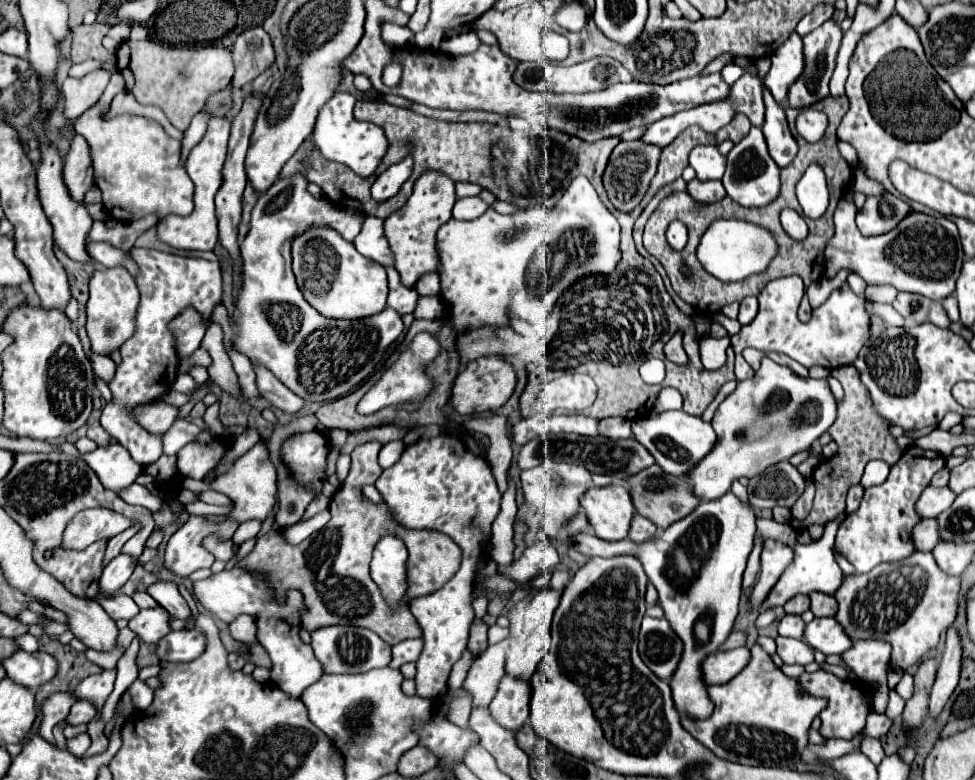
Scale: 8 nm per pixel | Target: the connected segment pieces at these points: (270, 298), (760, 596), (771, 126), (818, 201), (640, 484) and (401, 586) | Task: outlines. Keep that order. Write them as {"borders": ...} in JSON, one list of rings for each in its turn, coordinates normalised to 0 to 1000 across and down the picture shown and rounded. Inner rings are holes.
{"borders":[[[[305,221],[296,228],[288,228],[282,233],[272,249],[266,251],[259,272],[257,272],[257,292],[247,313],[247,331],[249,331],[249,372],[245,374],[245,426],[241,433],[241,444],[245,451],[249,451],[257,464],[266,464],[272,472],[276,472],[296,500],[301,500],[305,508],[309,508],[315,515],[337,515],[344,510],[350,510],[358,505],[362,497],[366,497],[372,487],[378,485],[378,479],[385,474],[385,469],[391,464],[395,449],[411,431],[413,413],[411,403],[403,395],[395,395],[393,400],[368,408],[368,410],[339,410],[329,405],[313,382],[311,374],[305,369],[303,354],[298,349],[298,308],[309,300],[309,295],[315,295],[317,290],[342,290],[354,308],[362,308],[372,290],[374,274],[364,267],[350,267],[356,269],[356,285],[350,285],[348,269],[339,267],[335,259],[325,256],[315,244],[317,231],[313,223]]],[[[785,692],[783,708],[781,708],[781,736],[776,749],[770,756],[768,764],[768,779],[781,779],[787,769],[791,754],[797,749],[801,736],[809,728],[813,721],[813,703],[797,695],[797,692]]],[[[783,108],[783,126],[785,126],[785,156],[783,156],[783,172],[789,187],[789,197],[793,200],[793,205],[805,215],[813,208],[813,203],[817,200],[817,179],[813,177],[809,162],[807,162],[807,151],[805,151],[805,141],[801,133],[795,131],[793,121],[789,118],[789,113]]],[[[836,208],[826,218],[824,228],[817,236],[817,256],[828,279],[838,282],[842,274],[846,274],[850,264],[850,241],[842,210]]],[[[670,595],[666,603],[659,603],[657,608],[647,610],[643,621],[647,623],[647,638],[649,638],[651,654],[680,679],[690,669],[707,662],[709,654],[713,654],[715,646],[719,644],[719,638],[711,631],[711,623],[703,613],[682,608],[682,603],[678,603],[678,597],[674,595]]],[[[393,687],[386,697],[379,722],[381,741],[395,762],[395,769],[406,779],[417,754],[417,704],[414,695],[405,687]]]]}

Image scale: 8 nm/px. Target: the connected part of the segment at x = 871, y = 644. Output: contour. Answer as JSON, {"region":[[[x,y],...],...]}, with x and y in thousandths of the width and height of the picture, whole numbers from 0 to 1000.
{"region":[[[879,821],[875,833],[865,838],[865,846],[873,859],[889,877],[899,877],[899,886],[894,895],[893,910],[908,913],[912,897],[910,878],[910,854],[914,849],[914,826],[904,821]]]}

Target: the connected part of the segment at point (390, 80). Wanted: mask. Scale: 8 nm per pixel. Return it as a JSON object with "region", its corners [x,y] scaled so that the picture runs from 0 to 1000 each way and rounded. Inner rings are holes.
{"region":[[[399,79],[393,90],[393,105],[397,110],[409,110],[409,103],[411,103],[411,90],[413,85],[409,79]]]}

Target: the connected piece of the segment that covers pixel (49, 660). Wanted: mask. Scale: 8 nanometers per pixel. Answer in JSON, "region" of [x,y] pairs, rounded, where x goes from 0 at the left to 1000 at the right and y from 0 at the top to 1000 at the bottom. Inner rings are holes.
{"region":[[[17,836],[5,844],[3,854],[9,869],[28,882],[40,882],[52,874],[61,859],[61,849],[48,836]]]}

